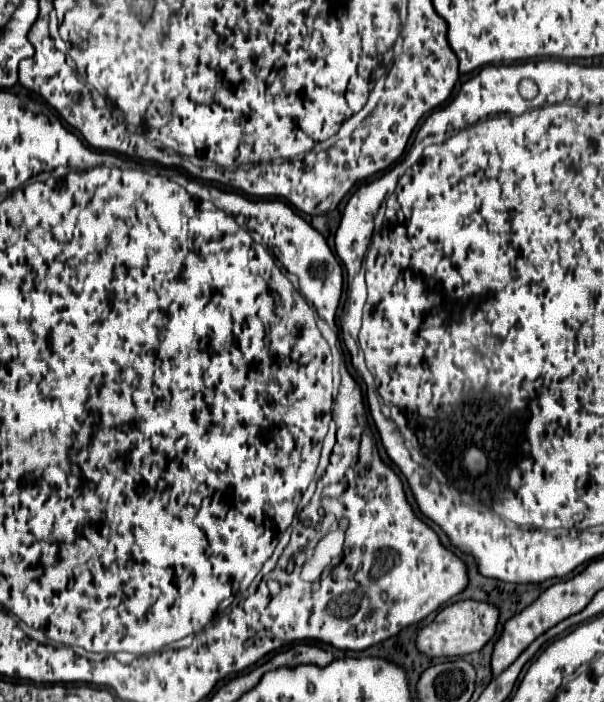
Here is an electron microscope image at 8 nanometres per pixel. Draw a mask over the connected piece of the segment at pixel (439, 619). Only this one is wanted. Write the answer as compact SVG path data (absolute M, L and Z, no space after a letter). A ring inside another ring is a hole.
M472 599L458 601L458 603L444 607L430 625L420 629L420 633L416 637L416 649L430 659L462 657L462 655L480 651L488 643L488 639L494 635L496 623L498 623L498 609L494 609L494 605L482 603L482 601L472 601Z

